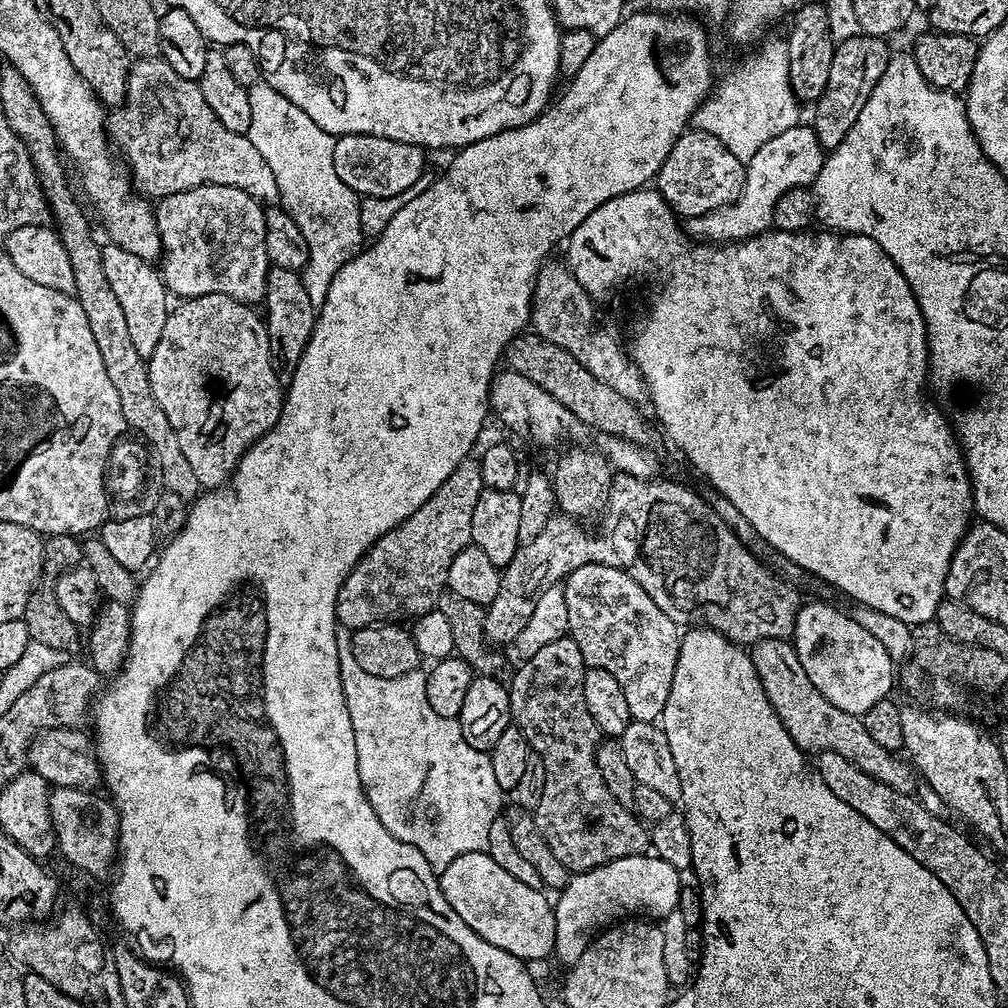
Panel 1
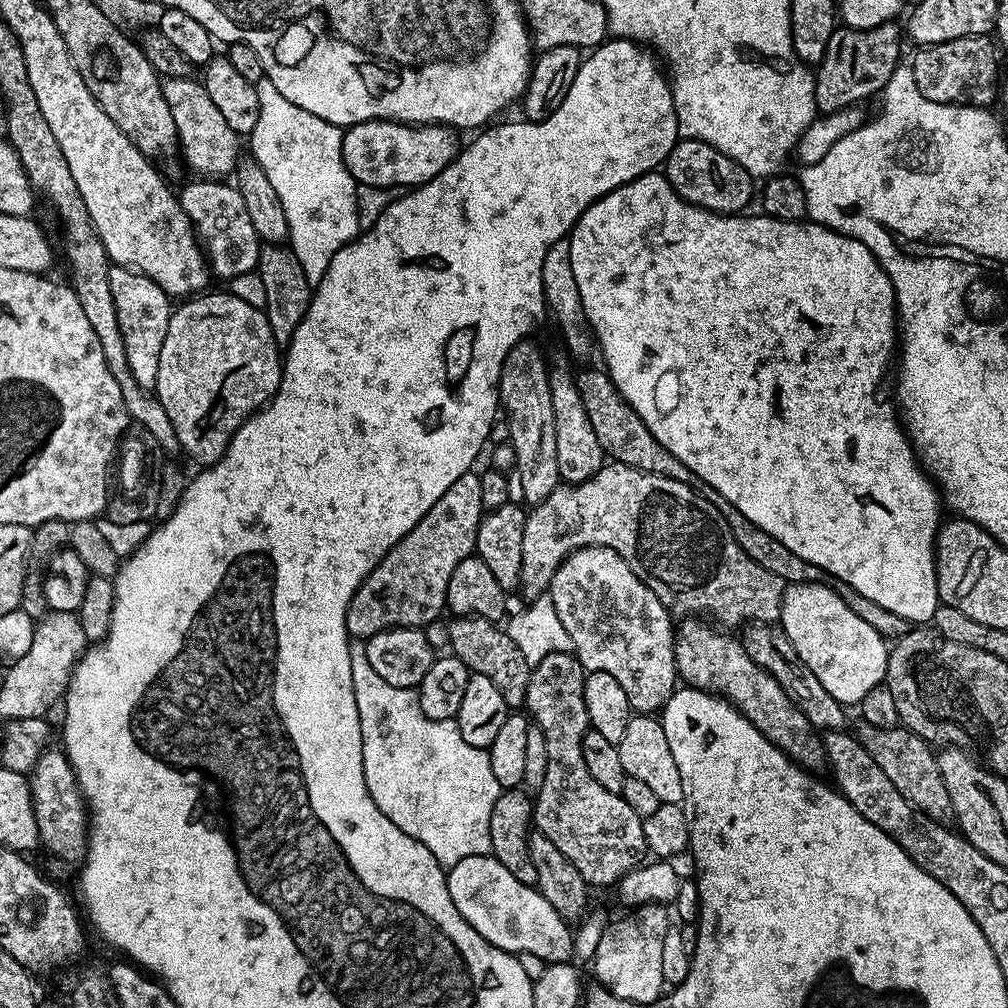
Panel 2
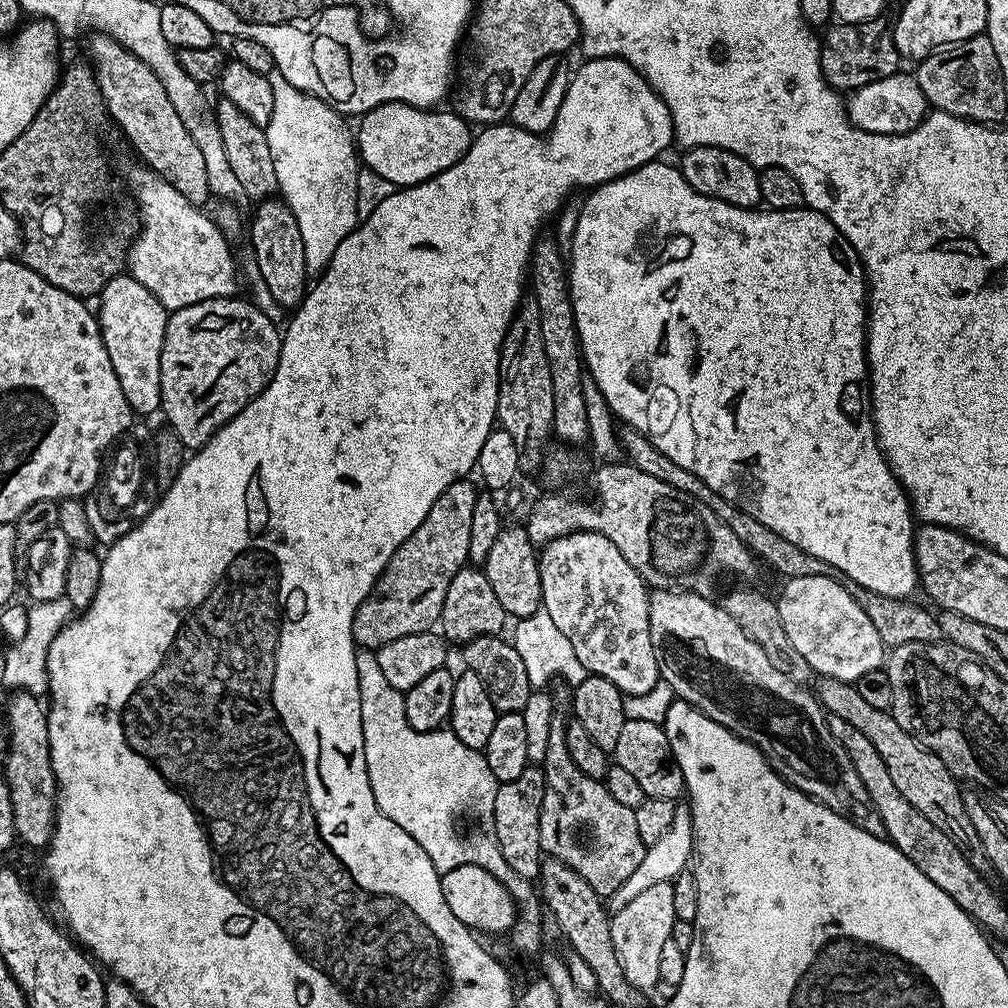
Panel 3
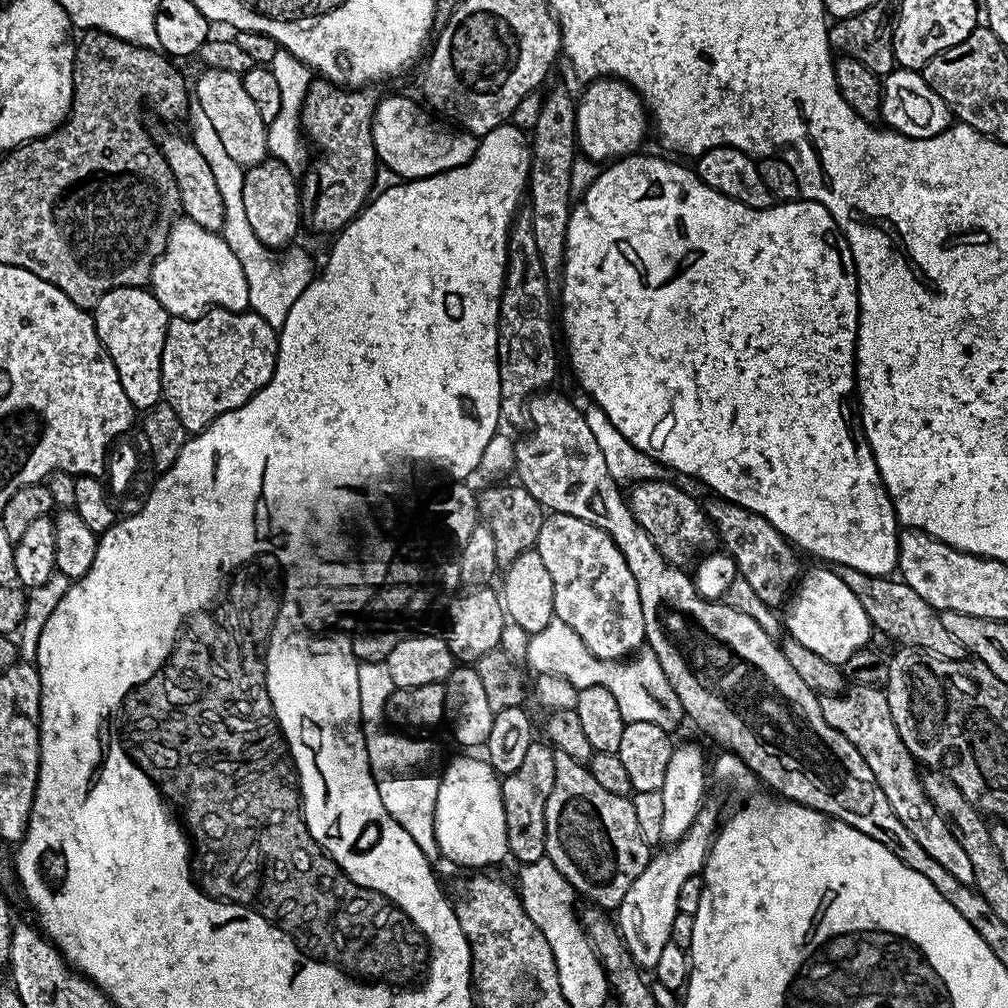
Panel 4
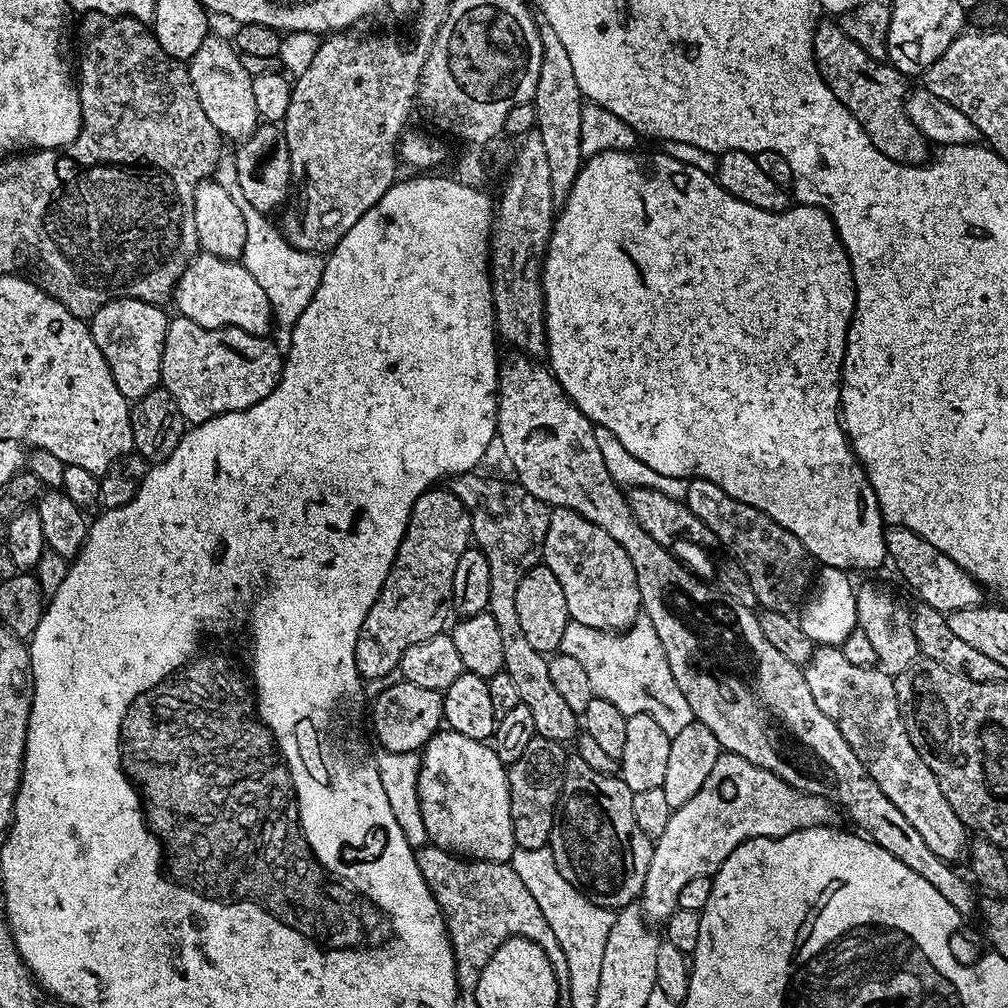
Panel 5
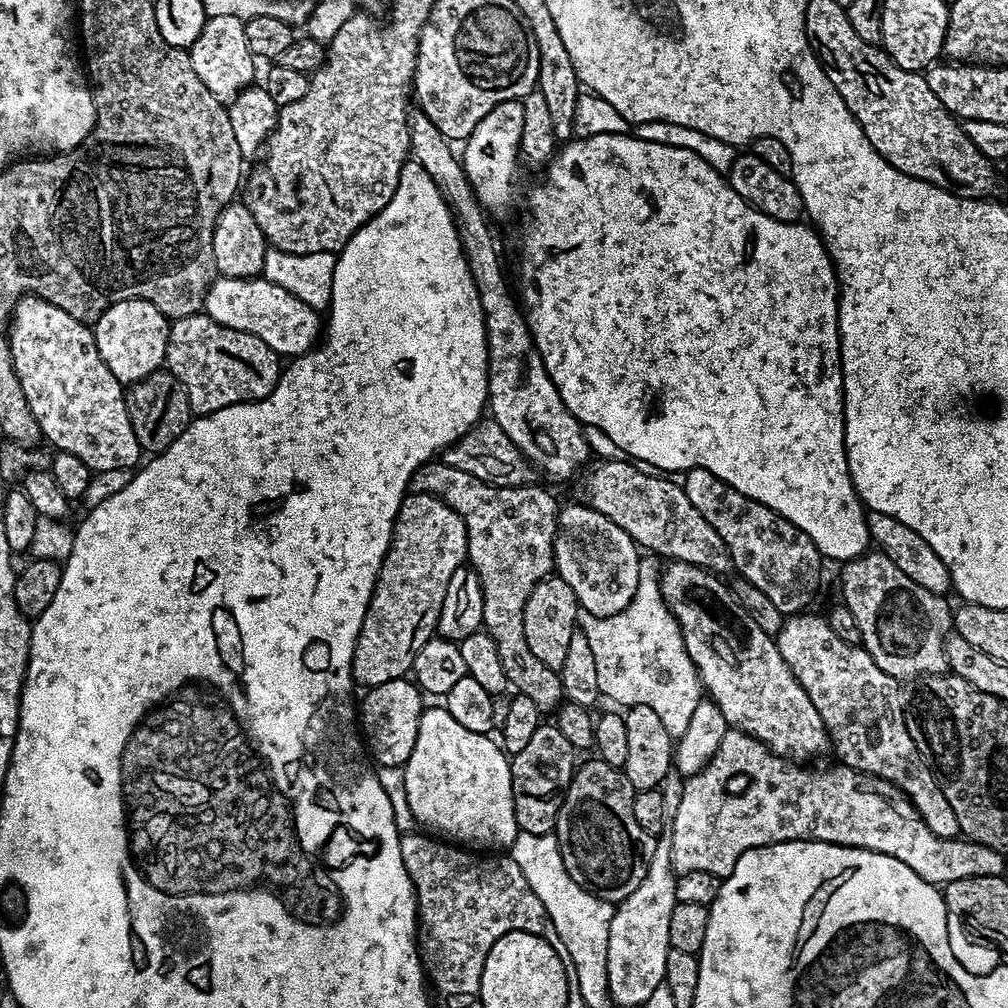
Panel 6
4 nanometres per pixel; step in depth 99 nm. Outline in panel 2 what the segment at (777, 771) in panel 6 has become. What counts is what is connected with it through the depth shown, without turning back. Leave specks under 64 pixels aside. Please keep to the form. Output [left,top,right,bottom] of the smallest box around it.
[590,904,670,1006]

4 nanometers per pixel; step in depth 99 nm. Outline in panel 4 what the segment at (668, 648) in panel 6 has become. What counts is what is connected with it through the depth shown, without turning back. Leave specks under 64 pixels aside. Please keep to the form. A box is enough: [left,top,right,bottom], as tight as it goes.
[526,618,685,730]

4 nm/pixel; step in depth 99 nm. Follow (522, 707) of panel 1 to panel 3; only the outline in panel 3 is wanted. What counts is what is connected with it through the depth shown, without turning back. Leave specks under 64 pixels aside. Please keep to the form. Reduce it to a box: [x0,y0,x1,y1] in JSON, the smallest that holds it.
[540,719,646,898]

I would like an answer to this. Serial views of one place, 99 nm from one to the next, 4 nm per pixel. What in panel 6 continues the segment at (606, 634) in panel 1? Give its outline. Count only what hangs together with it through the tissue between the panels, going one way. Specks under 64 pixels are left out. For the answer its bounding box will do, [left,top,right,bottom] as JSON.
[555,502,641,616]

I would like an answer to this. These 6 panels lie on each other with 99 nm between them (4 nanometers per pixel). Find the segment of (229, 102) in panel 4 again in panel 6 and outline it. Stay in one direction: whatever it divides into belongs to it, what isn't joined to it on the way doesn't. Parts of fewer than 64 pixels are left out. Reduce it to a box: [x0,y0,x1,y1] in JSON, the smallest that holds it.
[190,14,257,102]

